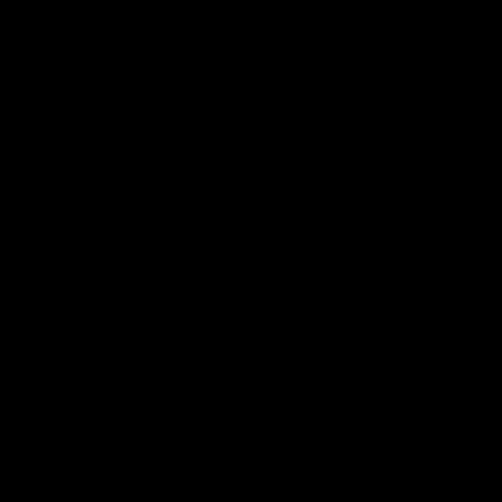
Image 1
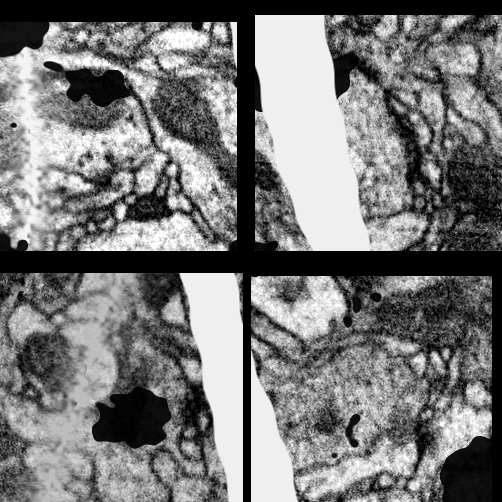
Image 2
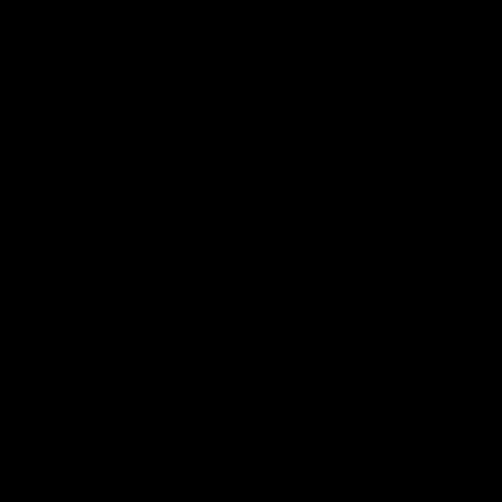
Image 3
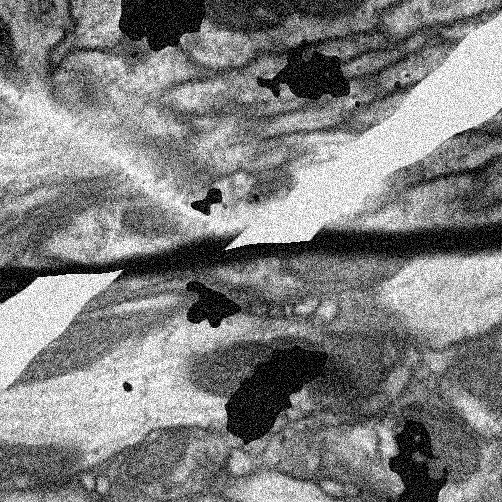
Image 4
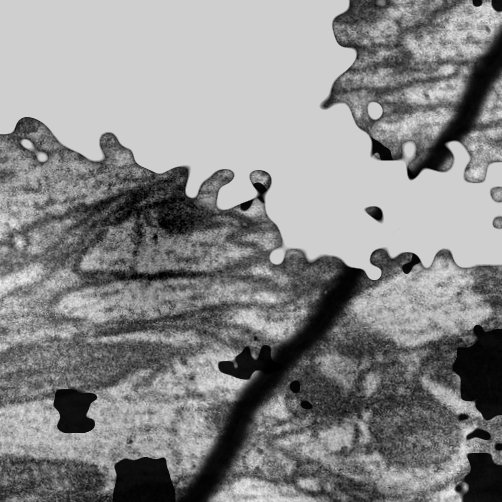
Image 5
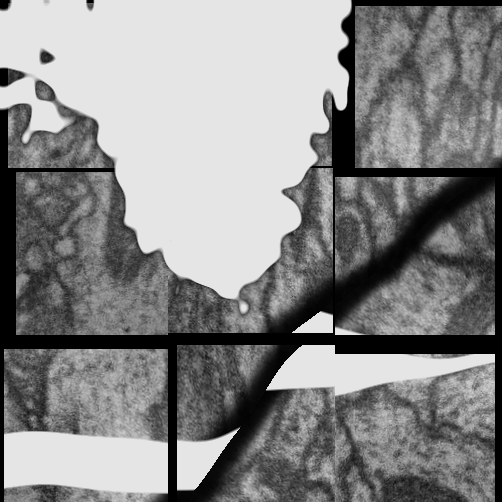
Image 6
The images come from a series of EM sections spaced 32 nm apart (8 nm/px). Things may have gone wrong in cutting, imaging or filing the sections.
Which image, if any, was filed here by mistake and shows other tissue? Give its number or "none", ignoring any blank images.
2

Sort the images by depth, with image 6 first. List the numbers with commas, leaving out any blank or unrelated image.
6, 4, 5

